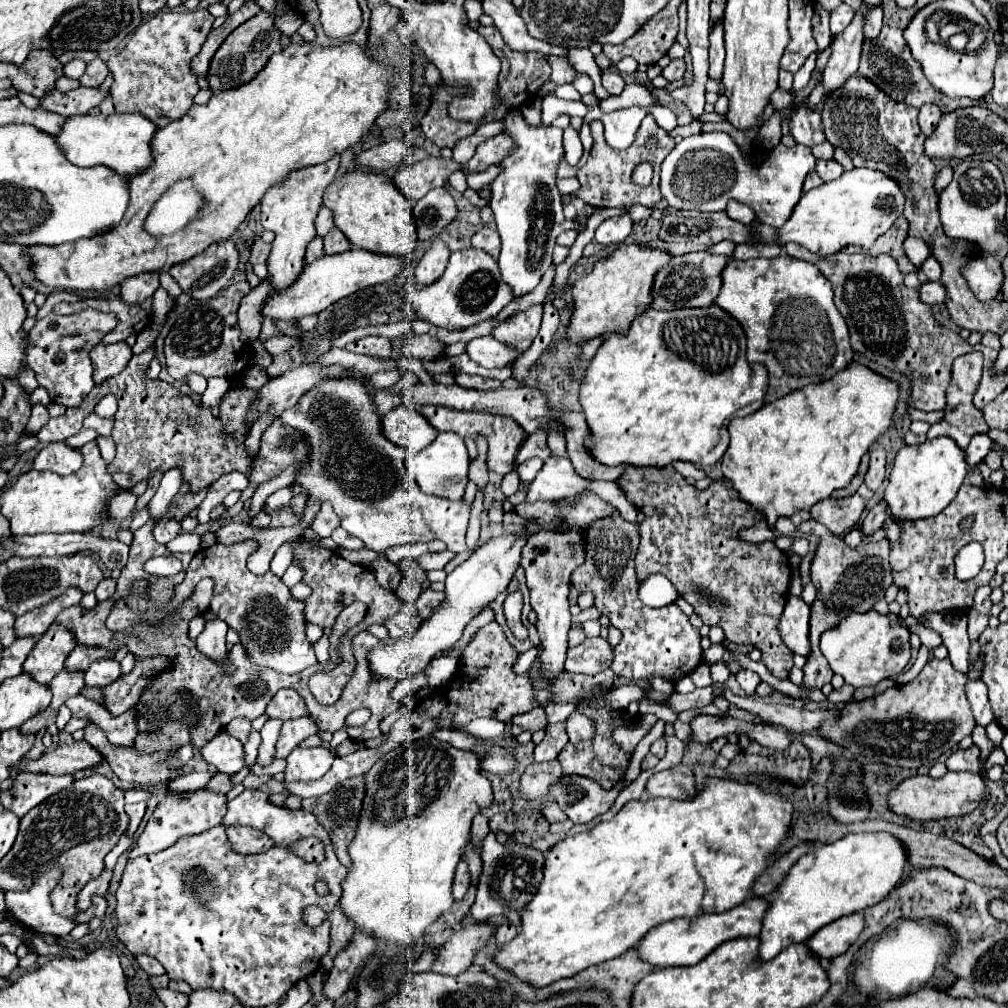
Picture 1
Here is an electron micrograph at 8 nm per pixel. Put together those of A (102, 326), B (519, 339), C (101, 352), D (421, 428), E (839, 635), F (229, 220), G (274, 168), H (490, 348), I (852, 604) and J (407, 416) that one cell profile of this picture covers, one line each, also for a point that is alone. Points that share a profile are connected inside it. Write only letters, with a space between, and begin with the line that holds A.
A
B
C
D J
E
F G
H
I

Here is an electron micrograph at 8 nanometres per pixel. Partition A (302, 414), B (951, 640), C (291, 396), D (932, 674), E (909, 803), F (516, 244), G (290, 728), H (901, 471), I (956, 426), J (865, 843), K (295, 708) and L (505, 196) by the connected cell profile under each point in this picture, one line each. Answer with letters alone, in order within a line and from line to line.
A
B
C
D
E
F L
G
H
I
J
K

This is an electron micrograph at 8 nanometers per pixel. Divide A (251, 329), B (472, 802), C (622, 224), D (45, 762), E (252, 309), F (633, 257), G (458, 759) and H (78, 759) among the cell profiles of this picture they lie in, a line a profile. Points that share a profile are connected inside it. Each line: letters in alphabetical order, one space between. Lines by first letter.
A E
B G
C
D H
F

